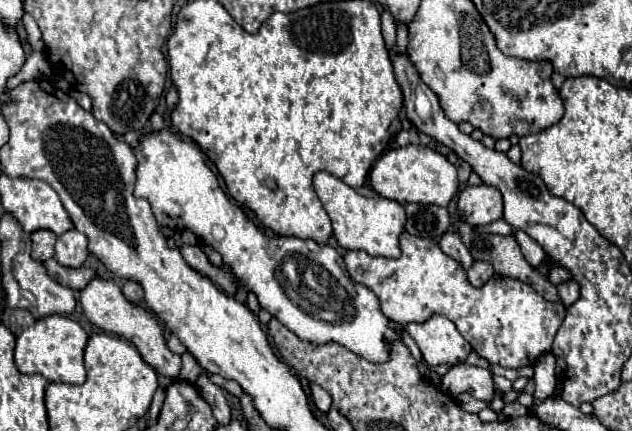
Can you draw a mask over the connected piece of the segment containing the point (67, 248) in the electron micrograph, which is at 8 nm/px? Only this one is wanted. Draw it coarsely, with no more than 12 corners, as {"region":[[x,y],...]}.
{"region":[[75,228],[61,234],[55,258],[79,268],[87,258],[87,236]]}

